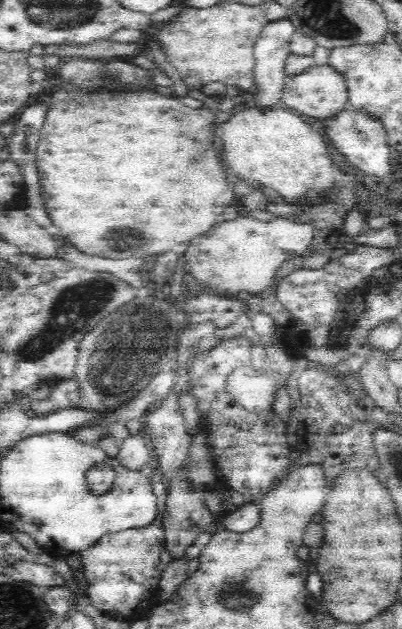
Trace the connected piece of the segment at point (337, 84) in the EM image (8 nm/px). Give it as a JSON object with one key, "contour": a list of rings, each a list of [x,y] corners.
{"contour":[[[313,64],[302,74],[286,76],[281,106],[321,121],[331,119],[349,108],[345,80],[331,66]]]}

